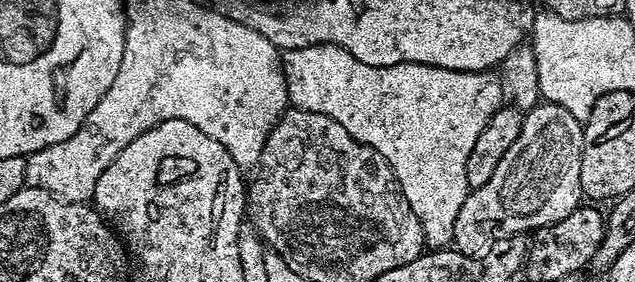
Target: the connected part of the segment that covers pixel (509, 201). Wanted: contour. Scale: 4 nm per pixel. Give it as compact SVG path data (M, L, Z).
M544 100L530 105L524 111L521 119L521 127L507 152L495 164L495 172L491 172L491 180L483 184L483 188L469 190L465 203L459 208L458 218L454 222L454 236L452 245L462 252L469 250L481 250L485 246L485 241L493 234L493 229L500 222L505 222L508 218L517 218L520 214L533 214L553 193L557 190L560 182L565 182L568 178L580 179L581 176L581 151L583 149L583 124L554 102Z

